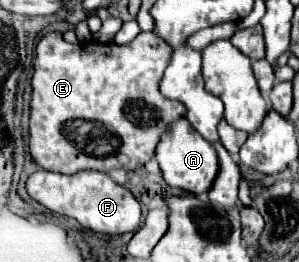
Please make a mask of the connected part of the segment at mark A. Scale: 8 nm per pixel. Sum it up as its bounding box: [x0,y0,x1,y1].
[156,119,220,195]

